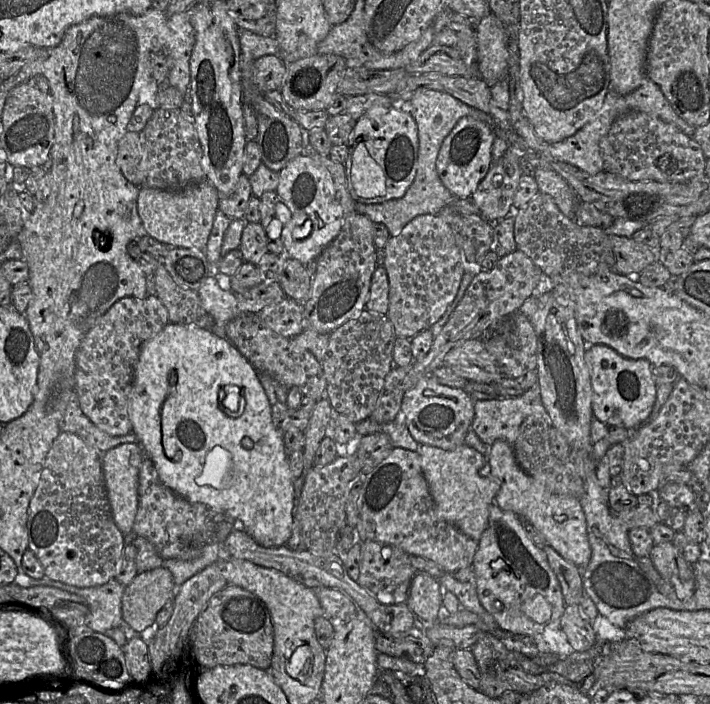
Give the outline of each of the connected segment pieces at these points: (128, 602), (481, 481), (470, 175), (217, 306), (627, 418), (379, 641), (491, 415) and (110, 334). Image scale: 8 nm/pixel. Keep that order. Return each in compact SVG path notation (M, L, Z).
M163 567L137 574L125 587L122 618L137 633L154 624L158 612L172 603L177 586L172 573Z
M465 443L454 450L419 444L417 452L437 516L478 542L488 526L490 507L500 489L500 484L490 475L488 460Z
M472 116L462 117L444 139L436 161L443 185L458 199L471 199L493 164L492 147L496 135L485 122Z
M208 276L198 289L198 295L204 309L214 320L211 331L226 338L227 323L241 313L236 294L231 290L221 289L217 280Z
M594 345L584 353L590 372L593 416L608 427L633 431L649 420L656 401L653 365L645 359L629 359L605 345Z
M409 631L402 634L376 633L375 649L379 654L405 658L414 663L425 664L433 654L435 646L427 637L416 638Z
M538 386L532 387L520 397L513 399L474 400L474 418L471 429L487 446L492 446L497 440L504 440L513 446L522 422L531 415L541 416L547 425L552 424L542 403Z
M156 295L145 298L127 296L116 301L99 317L81 340L75 356L75 391L82 412L100 430L112 436L125 436L132 432L133 426L128 412L129 395L141 347L169 322L168 311Z

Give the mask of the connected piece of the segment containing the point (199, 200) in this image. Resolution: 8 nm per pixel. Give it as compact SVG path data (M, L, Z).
M204 180L177 191L140 188L137 210L143 228L150 237L170 247L205 250L218 211L218 200L217 190Z

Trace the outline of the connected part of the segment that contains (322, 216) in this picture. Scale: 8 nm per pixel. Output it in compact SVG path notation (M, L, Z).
M299 155L279 172L279 183L275 192L291 213L305 213L309 218L306 233L297 239L292 236L293 220L290 219L284 224L280 238L284 244L286 256L298 260L303 265L315 261L338 236L345 218L343 208L337 200L331 174L311 156Z

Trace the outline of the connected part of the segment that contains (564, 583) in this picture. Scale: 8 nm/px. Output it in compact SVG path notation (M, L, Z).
M549 545L542 546L542 549L560 584L565 604L567 606L579 606L581 599L585 595L581 570L565 560Z

